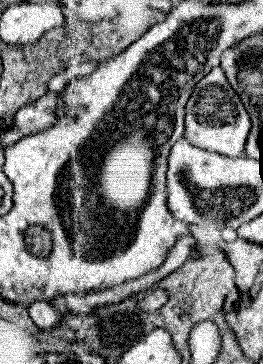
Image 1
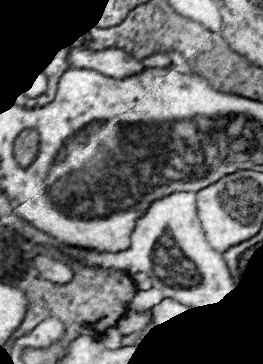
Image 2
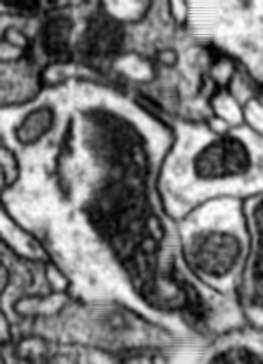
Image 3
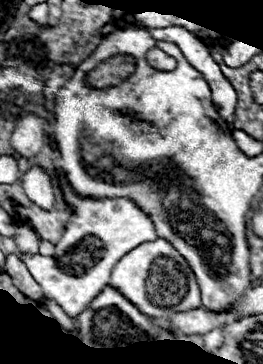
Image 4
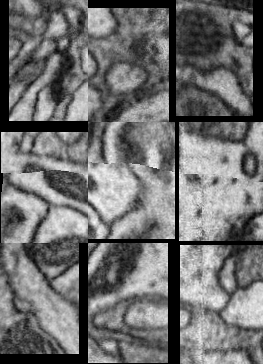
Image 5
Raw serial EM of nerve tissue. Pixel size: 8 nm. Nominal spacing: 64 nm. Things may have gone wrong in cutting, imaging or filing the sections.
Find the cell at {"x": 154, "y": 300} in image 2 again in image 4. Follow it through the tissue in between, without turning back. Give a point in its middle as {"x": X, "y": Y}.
{"x": 28, "y": 243}

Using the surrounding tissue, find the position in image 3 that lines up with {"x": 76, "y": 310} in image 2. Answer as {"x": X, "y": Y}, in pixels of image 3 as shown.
{"x": 189, "y": 56}

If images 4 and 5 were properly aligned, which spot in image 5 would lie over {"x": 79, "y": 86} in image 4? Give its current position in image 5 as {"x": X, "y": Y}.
{"x": 181, "y": 93}

